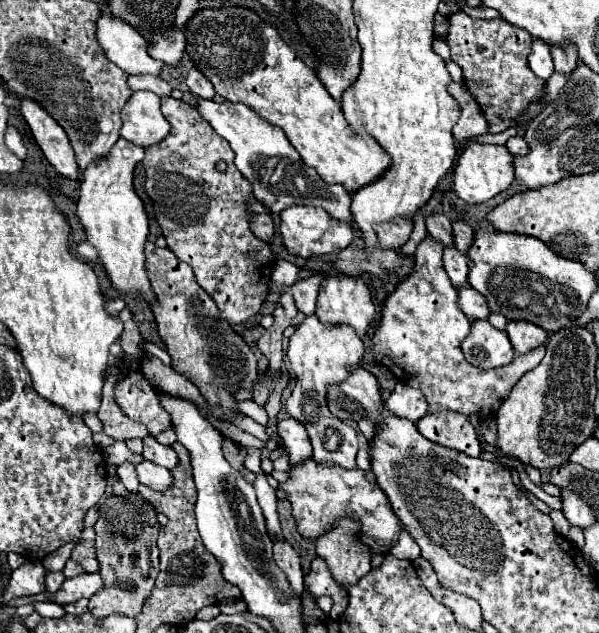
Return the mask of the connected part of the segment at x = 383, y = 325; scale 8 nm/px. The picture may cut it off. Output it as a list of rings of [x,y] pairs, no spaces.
[[[425,237],[417,251],[415,251],[415,271],[409,279],[405,279],[403,283],[397,285],[397,289],[393,293],[387,295],[385,303],[383,303],[383,311],[381,311],[381,321],[371,337],[373,341],[373,355],[379,363],[383,363],[387,369],[391,369],[391,373],[401,381],[409,383],[411,387],[417,387],[423,391],[427,403],[429,403],[429,411],[455,411],[455,413],[463,413],[463,415],[475,415],[479,419],[485,417],[495,417],[499,411],[499,405],[503,403],[503,399],[507,399],[507,393],[511,391],[511,387],[529,371],[535,369],[539,365],[539,361],[545,355],[547,343],[539,345],[539,349],[533,349],[533,353],[525,353],[519,355],[517,359],[513,359],[509,365],[501,367],[501,369],[477,369],[473,365],[469,365],[461,353],[461,339],[467,337],[471,323],[465,317],[465,313],[457,307],[457,289],[451,285],[445,269],[443,269],[443,261],[441,261],[441,251],[443,245],[439,245],[439,241],[435,241],[433,237]]]

